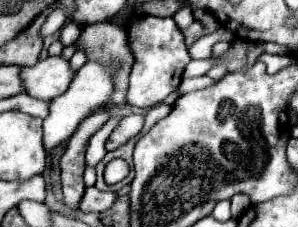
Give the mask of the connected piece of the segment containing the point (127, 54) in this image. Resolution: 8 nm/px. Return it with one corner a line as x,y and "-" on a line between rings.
112,23
86,25
80,35
78,47
88,53
88,59
104,59
106,65
111,65
114,61
120,62
120,69
114,76
114,93
112,99
106,103
106,107
126,103
130,67
134,62
126,39
128,39
126,29

